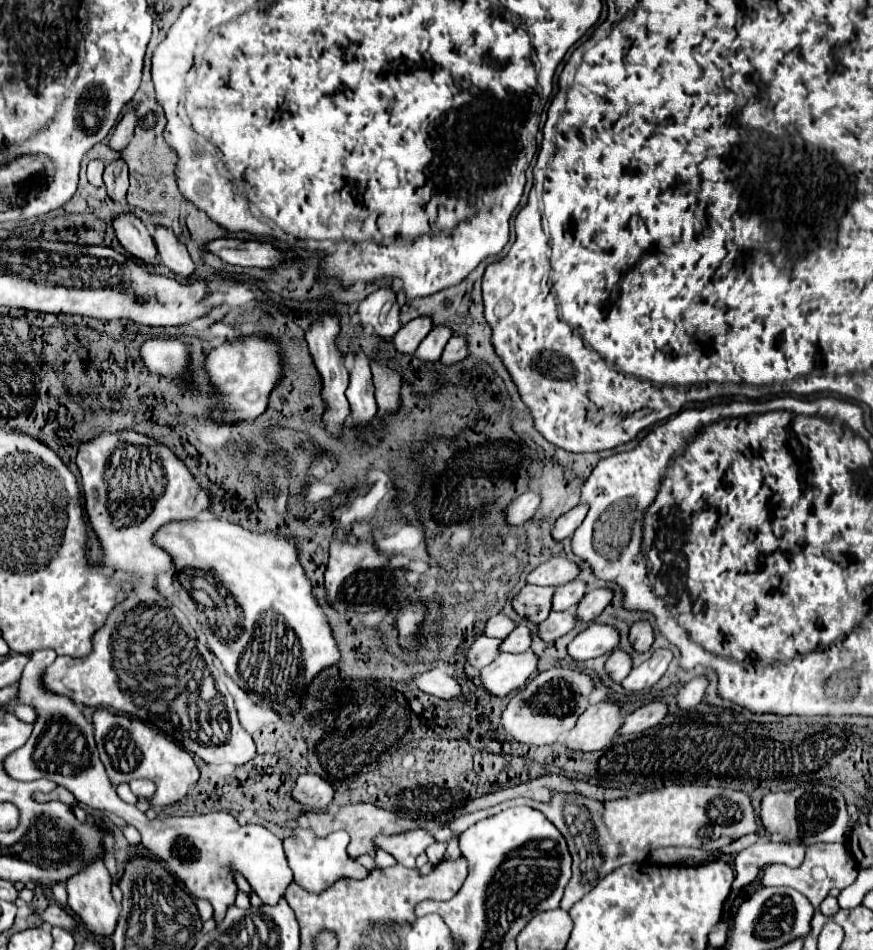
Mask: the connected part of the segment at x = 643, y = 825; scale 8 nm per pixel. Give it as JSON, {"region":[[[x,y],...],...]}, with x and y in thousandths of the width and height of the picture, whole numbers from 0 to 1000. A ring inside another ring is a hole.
{"region":[[[769,825],[757,832],[743,832],[743,834],[734,834],[727,838],[716,838],[711,842],[698,842],[698,844],[677,842],[677,840],[670,840],[668,836],[661,836],[661,834],[656,834],[656,836],[638,834],[638,836],[633,836],[633,840],[629,844],[613,844],[608,840],[588,840],[588,842],[581,842],[581,844],[569,846],[558,853],[530,857],[523,863],[519,863],[514,869],[521,878],[528,878],[537,869],[542,869],[544,865],[549,865],[558,859],[565,859],[583,848],[597,848],[597,846],[620,853],[640,872],[640,876],[647,880],[647,884],[652,888],[652,897],[656,901],[656,924],[654,924],[652,933],[647,935],[647,943],[643,947],[645,958],[654,958],[654,954],[659,949],[663,949],[679,933],[684,933],[684,928],[691,922],[695,922],[704,914],[709,914],[714,909],[737,907],[739,901],[743,899],[743,895],[748,895],[748,893],[794,891],[794,893],[805,893],[805,895],[824,895],[824,893],[837,888],[840,884],[844,884],[853,878],[867,878],[874,872],[863,855],[860,838],[856,834],[828,829],[828,827],[801,827],[801,825]]]}

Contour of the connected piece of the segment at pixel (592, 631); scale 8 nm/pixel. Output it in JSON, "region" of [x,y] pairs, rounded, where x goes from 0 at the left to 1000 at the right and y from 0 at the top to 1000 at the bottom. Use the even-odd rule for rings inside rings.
{"region":[[[675,657],[668,665],[659,669],[652,678],[649,686],[656,695],[675,695],[691,691],[693,686],[702,686],[709,680],[709,663],[693,657]]]}

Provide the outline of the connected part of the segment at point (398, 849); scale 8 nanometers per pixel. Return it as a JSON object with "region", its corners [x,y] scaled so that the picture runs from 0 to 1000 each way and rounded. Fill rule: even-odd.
{"region":[[[471,874],[471,876],[464,876],[464,878],[432,880],[427,884],[430,895],[448,897],[450,903],[455,903],[457,909],[468,912],[468,914],[475,914],[475,903],[498,886],[501,884],[491,874]]]}

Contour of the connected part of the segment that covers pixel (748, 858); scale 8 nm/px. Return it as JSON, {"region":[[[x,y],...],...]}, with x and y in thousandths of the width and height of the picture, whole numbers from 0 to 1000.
{"region":[[[867,886],[842,901],[844,924],[837,933],[837,941],[848,939],[853,931],[860,931],[867,920],[888,907],[915,914],[922,903],[922,888],[918,886]]]}

